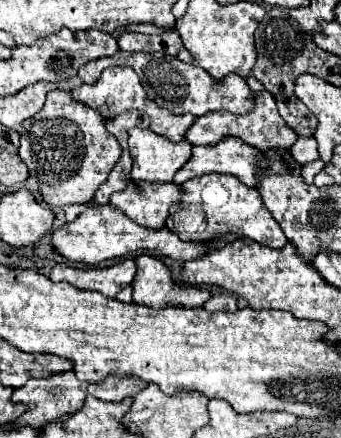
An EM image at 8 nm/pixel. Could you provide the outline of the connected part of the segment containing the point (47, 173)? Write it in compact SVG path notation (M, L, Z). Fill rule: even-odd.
M61 89L49 91L41 111L27 119L27 123L21 123L17 131L21 135L19 157L27 163L29 173L37 177L45 203L57 207L91 203L97 187L107 179L122 155L119 143L105 129L103 119Z

